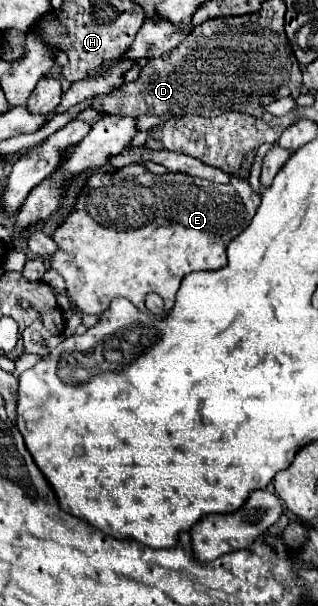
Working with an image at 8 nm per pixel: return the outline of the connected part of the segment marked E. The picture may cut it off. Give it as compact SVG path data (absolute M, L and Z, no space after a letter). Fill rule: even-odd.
M138 164L124 166L112 174L102 170L94 172L78 196L72 214L52 234L52 240L60 246L60 250L52 256L50 264L66 280L66 292L78 308L68 320L68 330L76 330L76 326L82 322L80 312L98 314L118 296L124 296L136 308L146 310L146 294L156 292L164 298L164 310L170 312L180 280L186 274L226 266L228 242L250 224L258 206L260 194L250 190L246 178L236 180L236 176L232 176L230 184L214 184L186 174L168 172L164 176L156 176Z

